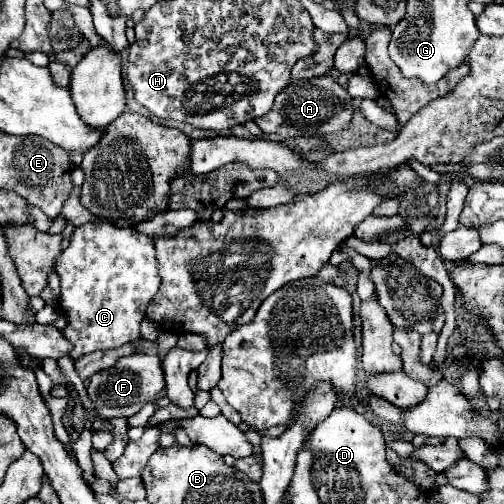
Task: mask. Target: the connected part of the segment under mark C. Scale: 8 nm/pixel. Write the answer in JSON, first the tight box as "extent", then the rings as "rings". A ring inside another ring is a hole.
{"extent":[56,221,160,359],"rings":[[[104,221],[86,223],[82,227],[76,227],[76,231],[72,233],[68,249],[64,249],[58,259],[56,273],[62,287],[60,309],[68,317],[68,327],[62,333],[74,345],[70,353],[72,359],[98,349],[114,349],[140,337],[140,321],[146,315],[148,303],[160,287],[158,259],[152,237],[138,233],[134,227],[116,227],[114,223]]]}

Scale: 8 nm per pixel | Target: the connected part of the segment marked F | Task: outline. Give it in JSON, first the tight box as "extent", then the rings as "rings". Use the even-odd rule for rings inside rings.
{"extent":[84,353,164,433],"rings":[[[134,353],[118,359],[114,367],[98,371],[86,381],[86,391],[92,401],[92,409],[88,411],[88,419],[84,421],[84,433],[90,433],[88,429],[92,429],[92,419],[96,417],[130,417],[138,413],[144,403],[156,397],[160,389],[164,389],[164,373],[158,355]]]}

